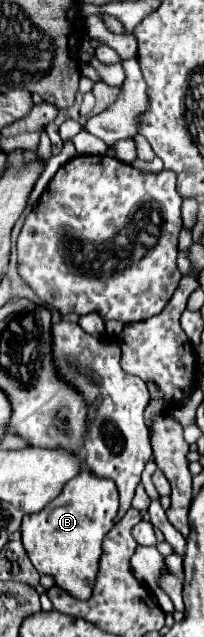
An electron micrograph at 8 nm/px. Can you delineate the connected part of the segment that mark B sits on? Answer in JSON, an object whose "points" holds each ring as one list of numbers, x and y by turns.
{"points":[[82,466,80,474,68,480,62,492,42,512,24,516,20,532,30,562,40,574,52,574,56,584,68,594,80,600,90,598,102,556,102,540,114,526,114,512,118,512,118,490,114,482,98,480,94,472]]}

